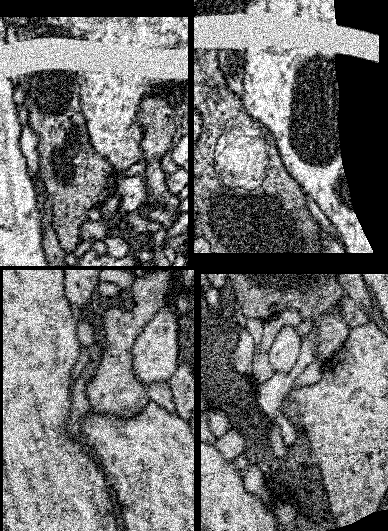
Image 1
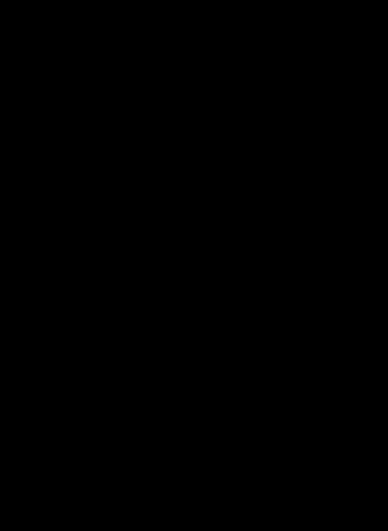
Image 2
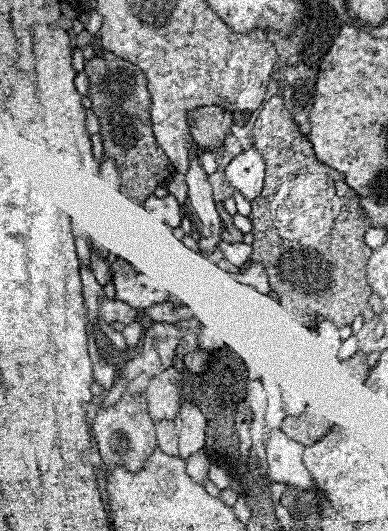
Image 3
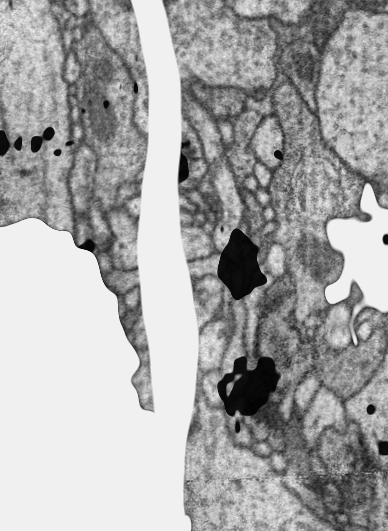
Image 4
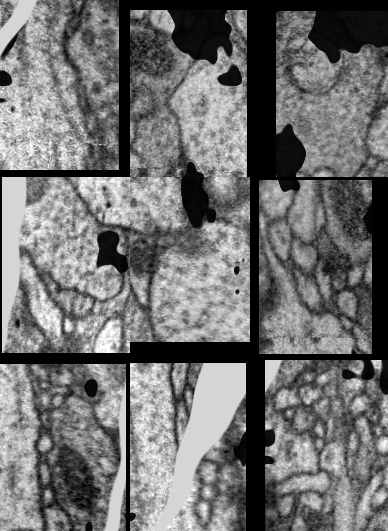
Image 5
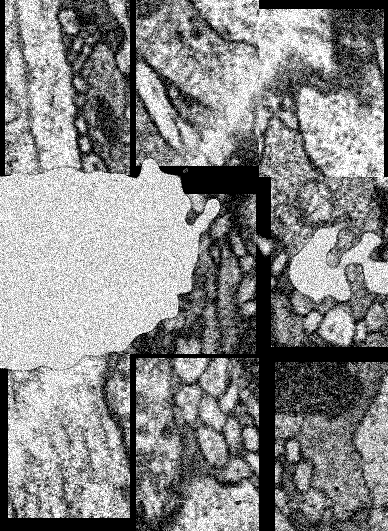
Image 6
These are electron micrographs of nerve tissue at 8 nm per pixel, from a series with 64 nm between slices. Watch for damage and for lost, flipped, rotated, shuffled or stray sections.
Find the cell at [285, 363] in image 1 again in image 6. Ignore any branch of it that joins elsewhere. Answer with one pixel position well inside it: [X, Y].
[337, 328]

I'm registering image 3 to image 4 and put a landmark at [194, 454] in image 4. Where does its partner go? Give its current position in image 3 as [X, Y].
[150, 497]

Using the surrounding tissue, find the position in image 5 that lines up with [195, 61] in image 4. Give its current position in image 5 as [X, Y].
[54, 266]

